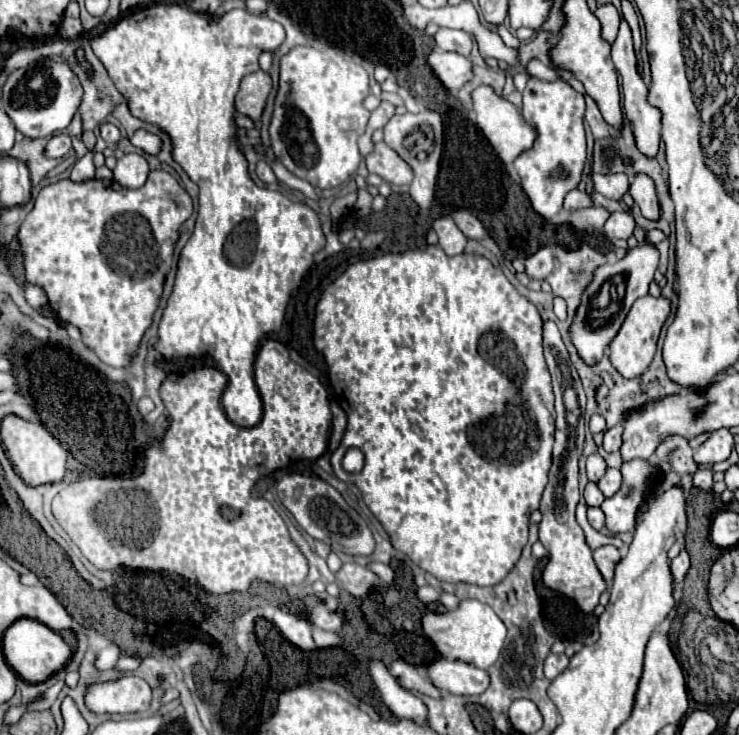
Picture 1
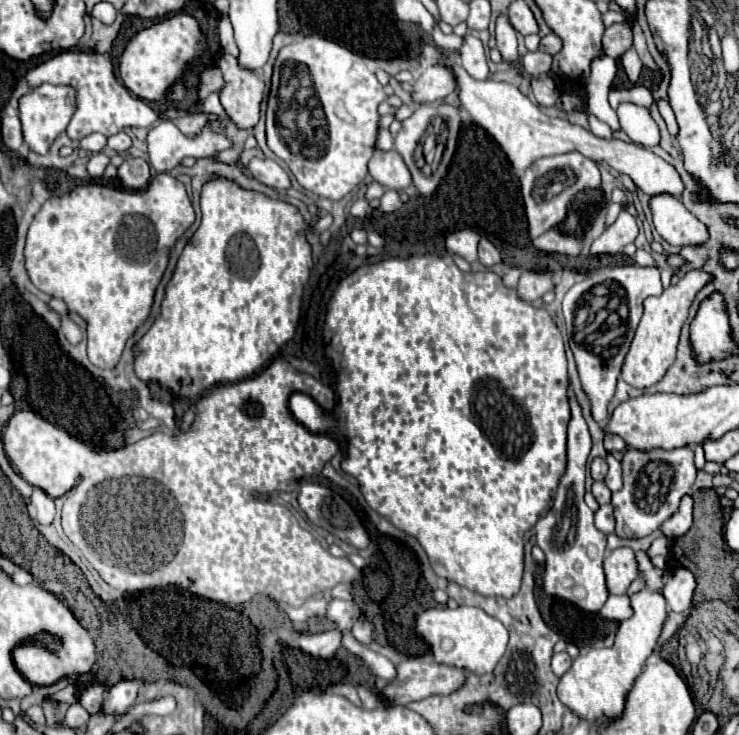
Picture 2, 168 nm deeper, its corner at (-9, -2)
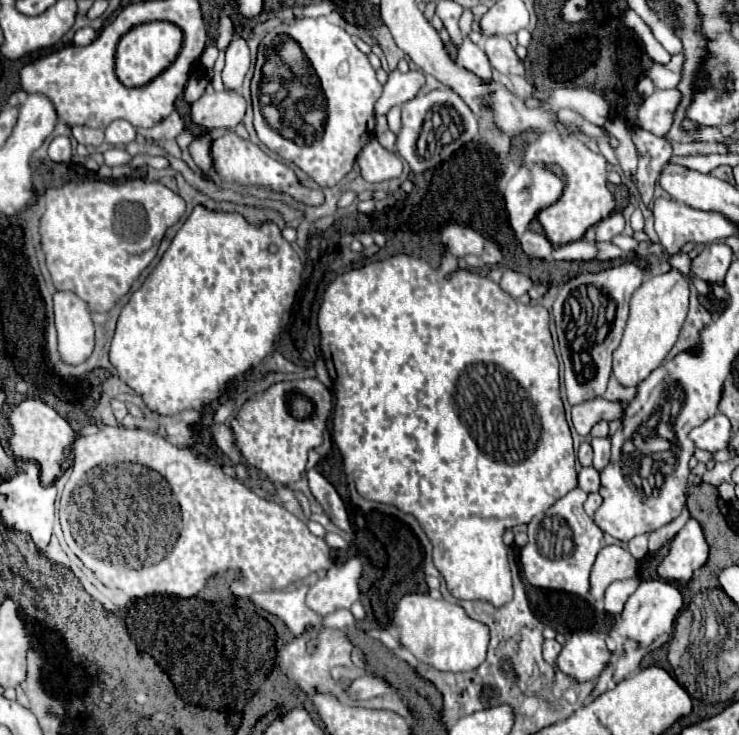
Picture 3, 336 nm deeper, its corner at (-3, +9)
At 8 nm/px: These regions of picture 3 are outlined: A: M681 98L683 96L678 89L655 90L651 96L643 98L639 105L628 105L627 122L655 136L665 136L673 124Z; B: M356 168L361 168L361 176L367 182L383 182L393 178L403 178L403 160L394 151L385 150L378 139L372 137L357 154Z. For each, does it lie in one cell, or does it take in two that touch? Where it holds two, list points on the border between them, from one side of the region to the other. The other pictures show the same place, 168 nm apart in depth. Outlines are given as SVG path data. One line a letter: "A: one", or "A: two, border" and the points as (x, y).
A: one
B: one

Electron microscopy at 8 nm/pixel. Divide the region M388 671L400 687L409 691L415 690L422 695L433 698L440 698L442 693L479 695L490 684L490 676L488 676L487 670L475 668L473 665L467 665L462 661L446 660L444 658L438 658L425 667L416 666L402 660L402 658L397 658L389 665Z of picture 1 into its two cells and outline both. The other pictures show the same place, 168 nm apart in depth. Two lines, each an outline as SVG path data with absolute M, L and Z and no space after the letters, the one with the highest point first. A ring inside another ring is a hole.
M397 658L389 665L388 671L396 683L405 690L415 690L433 698L441 697L442 693L439 692L439 689L434 688L434 685L431 685L431 682L427 680L427 672L423 666L416 666L402 658Z
M438 658L424 668L427 680L443 694L479 695L490 684L487 670L458 660Z

